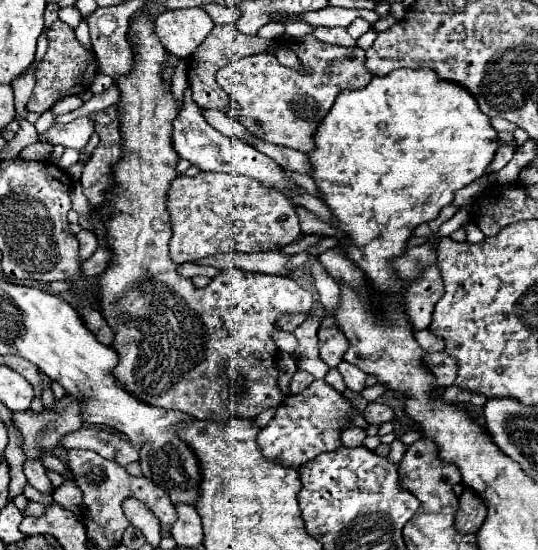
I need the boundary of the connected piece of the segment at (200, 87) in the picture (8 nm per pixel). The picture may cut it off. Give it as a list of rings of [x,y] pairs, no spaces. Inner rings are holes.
[[[215,26],[209,36],[199,44],[199,48],[191,54],[191,90],[193,90],[193,100],[201,106],[201,108],[219,108],[227,114],[233,112],[233,106],[229,104],[229,96],[221,90],[221,86],[215,82],[215,72],[227,64],[229,60],[239,60],[263,50],[275,48],[269,40],[259,38],[259,36],[245,36],[241,32],[237,32],[237,26]]]

